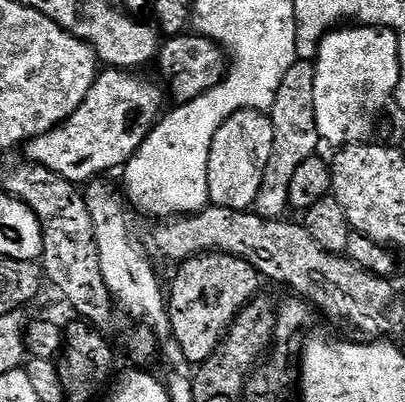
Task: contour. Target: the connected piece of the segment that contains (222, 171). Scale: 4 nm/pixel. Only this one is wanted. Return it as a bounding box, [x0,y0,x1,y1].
[207,110,273,210]

